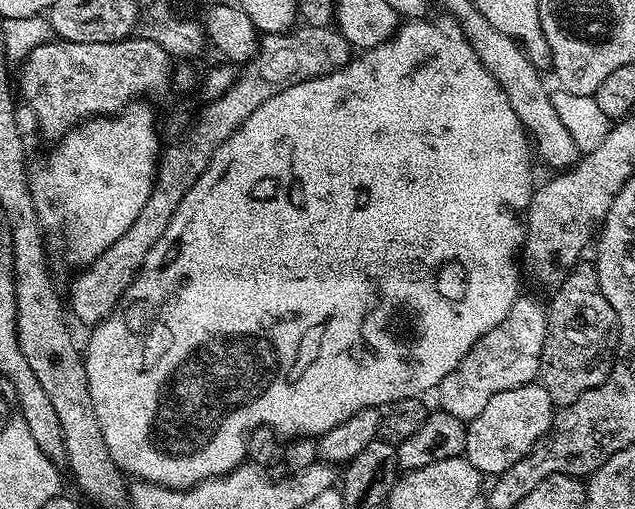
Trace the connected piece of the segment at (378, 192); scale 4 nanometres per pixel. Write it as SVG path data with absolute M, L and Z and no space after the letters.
M426 16L402 21L398 25L397 33L391 35L386 42L370 50L360 51L356 56L350 57L347 65L339 67L335 72L324 74L322 78L312 78L295 84L271 96L267 101L261 102L259 108L255 108L255 112L251 112L251 116L243 120L240 128L213 153L208 168L199 176L199 180L195 180L195 184L191 184L191 188L187 188L183 200L179 200L179 206L175 208L163 236L159 236L157 243L147 252L141 269L137 272L135 285L127 298L130 306L122 305L120 309L88 331L89 347L84 347L83 350L87 388L91 392L91 404L99 420L99 428L103 432L107 452L111 456L113 465L122 475L134 474L132 476L134 479L153 482L156 486L166 486L172 490L188 490L189 487L208 478L229 474L246 461L245 445L249 442L249 434L251 438L259 426L268 426L276 433L278 430L282 434L280 437L285 440L320 436L335 428L335 424L343 424L347 416L355 416L355 412L363 408L385 408L404 398L421 398L428 390L429 393L436 391L443 376L450 374L459 365L463 356L471 352L473 345L484 334L491 332L491 328L495 328L503 320L507 320L507 312L511 312L519 296L517 285L521 282L520 276L517 275L517 262L519 266L519 255L525 245L526 225L522 212L529 207L529 198L535 189L533 170L529 167L531 139L519 116L515 116L515 108L511 108L511 100L505 95L503 88L499 88L491 72L483 68L475 48L471 48L471 44L465 39L461 25L448 16L433 17Z

